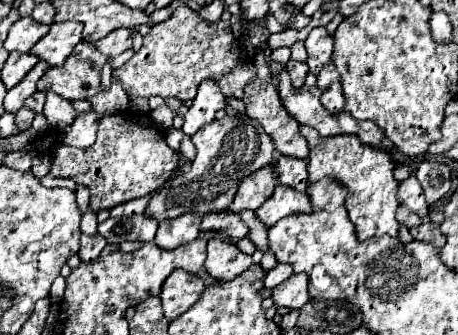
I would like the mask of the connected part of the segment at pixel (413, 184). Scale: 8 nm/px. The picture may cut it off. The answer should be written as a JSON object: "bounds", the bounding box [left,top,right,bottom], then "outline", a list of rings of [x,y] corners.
{"bounds":[398,174,428,218],"outline":[[[414,174],[410,178],[398,182],[398,204],[406,206],[408,210],[412,210],[414,214],[418,214],[420,218],[424,218],[428,214],[428,204],[424,200],[422,186],[414,178]]]}

